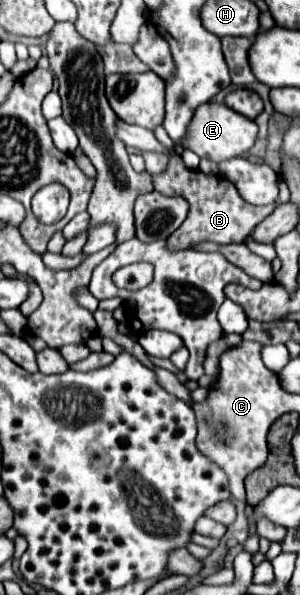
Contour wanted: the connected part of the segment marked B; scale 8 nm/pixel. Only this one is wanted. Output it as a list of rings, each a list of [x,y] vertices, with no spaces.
[[[174,155],[168,163],[168,169],[160,175],[154,175],[154,189],[166,197],[184,197],[190,203],[190,213],[186,221],[166,239],[168,251],[186,251],[194,245],[200,245],[204,241],[218,243],[218,245],[230,245],[230,243],[244,243],[246,235],[264,221],[276,205],[246,205],[246,202],[238,195],[234,184],[226,178],[218,175],[206,175],[202,171],[190,171],[180,155]]]

